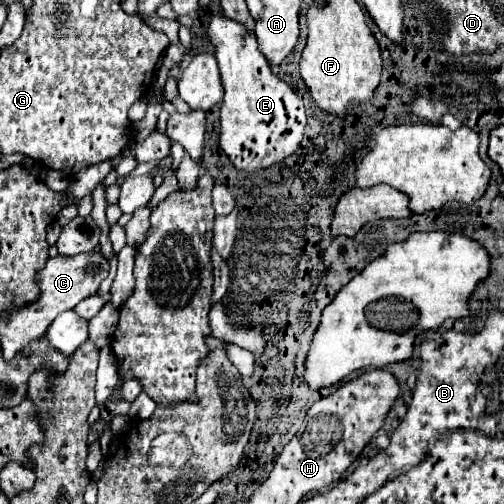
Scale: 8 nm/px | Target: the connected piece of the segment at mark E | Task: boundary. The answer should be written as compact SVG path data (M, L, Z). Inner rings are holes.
M218 13L210 17L206 33L214 45L222 87L226 91L220 111L220 147L224 153L244 171L270 167L296 153L306 127L304 101L286 81L272 73L266 57L258 51L256 37L244 25Z

